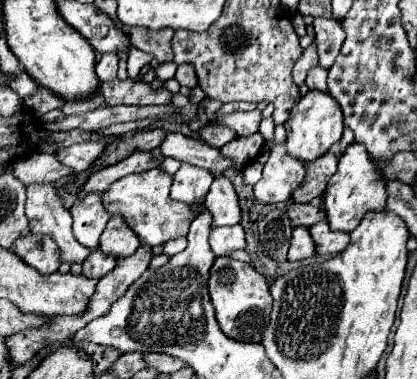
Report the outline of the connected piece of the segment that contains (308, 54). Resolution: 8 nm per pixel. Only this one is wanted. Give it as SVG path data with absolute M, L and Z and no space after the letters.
M311 43L307 49L303 49L301 57L297 59L297 63L293 67L293 79L295 79L295 83L301 85L303 79L305 79L305 75L307 75L307 71L311 67L315 67L315 65L317 65L317 49L315 49L315 43Z

